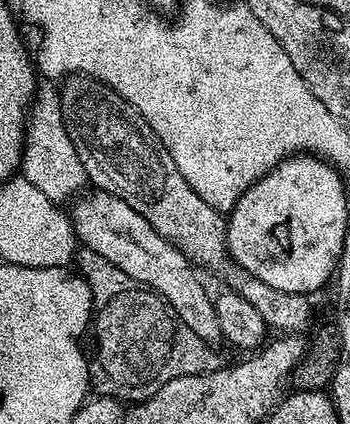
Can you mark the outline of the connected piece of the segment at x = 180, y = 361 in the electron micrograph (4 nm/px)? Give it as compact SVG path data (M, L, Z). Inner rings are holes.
M81 247L77 251L74 264L75 267L80 267L77 268L79 275L83 276L92 291L94 319L90 328L91 331L96 331L96 353L93 356L91 353L88 375L95 395L110 396L121 402L139 402L162 390L162 386L166 386L166 382L174 378L190 374L206 374L222 367L219 354L212 352L213 345L194 334L189 326L182 322L174 306L155 290L135 281L130 274L126 274L109 259L88 247Z

